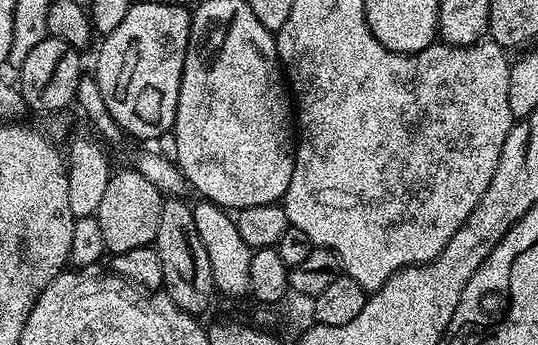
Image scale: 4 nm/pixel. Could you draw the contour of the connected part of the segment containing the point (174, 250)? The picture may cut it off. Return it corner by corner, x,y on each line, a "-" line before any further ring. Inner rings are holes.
170,197
165,200
160,209
160,229
156,229
153,246
158,250
162,266
162,287
168,297
180,309
189,315
201,316
201,311
210,303
210,298
216,295
212,281
212,265
208,262
208,249
200,242
200,233
196,233
193,206
182,197

